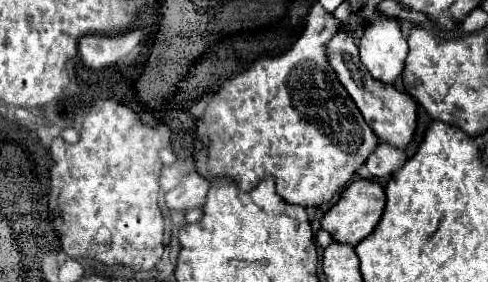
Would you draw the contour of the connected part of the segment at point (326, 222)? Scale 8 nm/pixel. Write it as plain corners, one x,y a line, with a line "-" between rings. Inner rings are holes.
359,178
359,180
353,180
351,184
345,186
337,204
333,208
329,208
325,212
325,216
321,218
321,226
333,236
335,242
345,242
345,244
357,246
363,238
367,238
371,234
371,230
375,230
375,226
379,224
379,220
383,216
383,208
385,208
383,186
375,180

